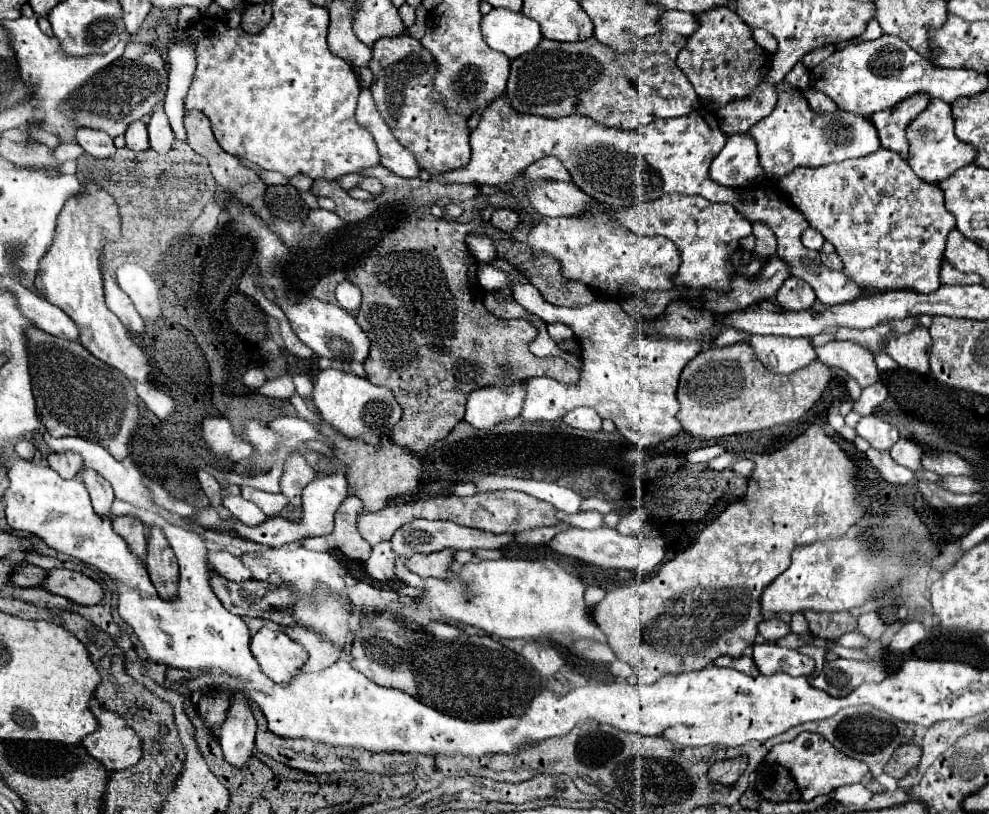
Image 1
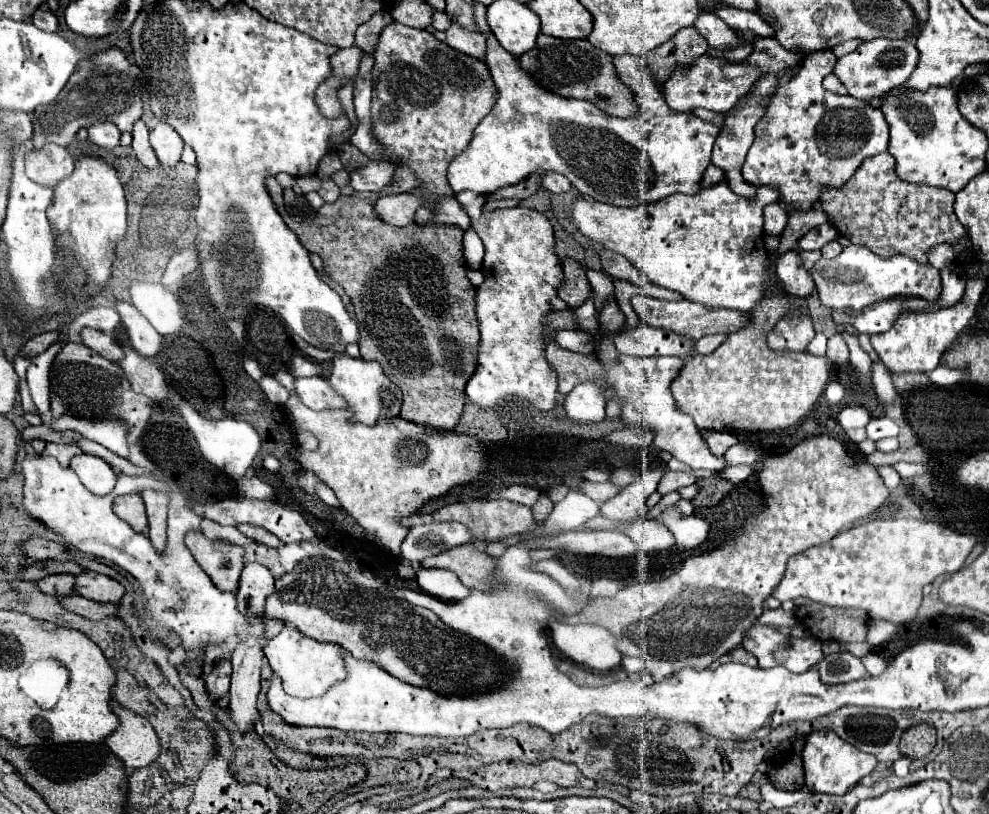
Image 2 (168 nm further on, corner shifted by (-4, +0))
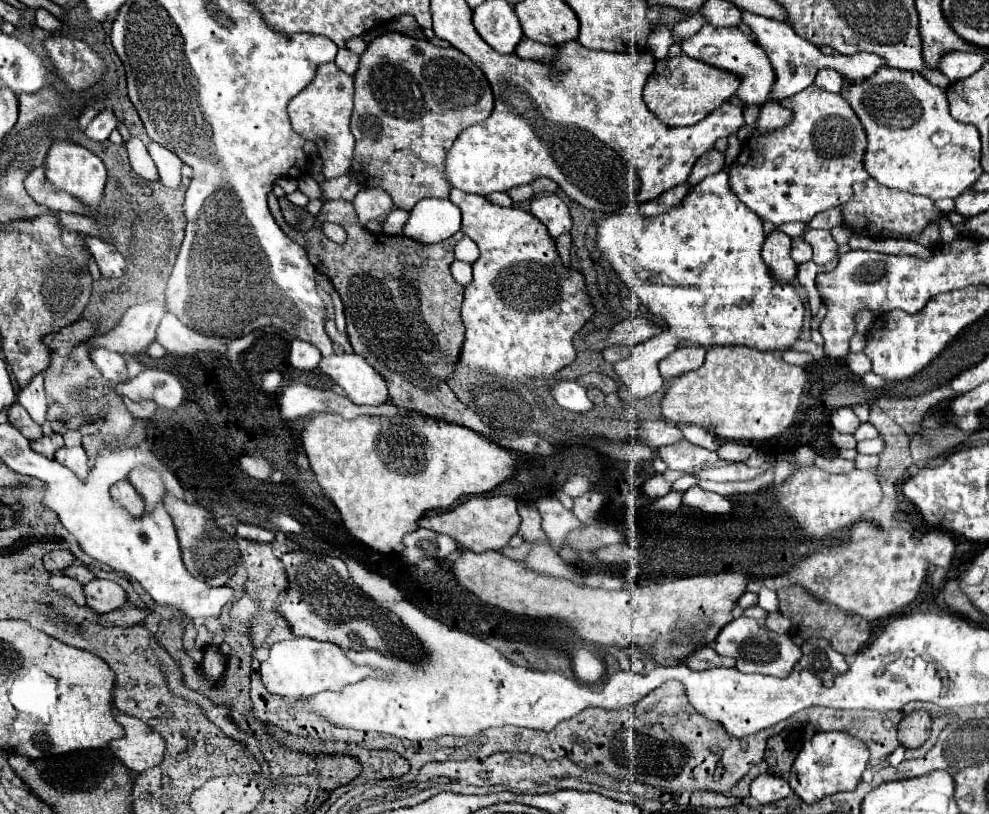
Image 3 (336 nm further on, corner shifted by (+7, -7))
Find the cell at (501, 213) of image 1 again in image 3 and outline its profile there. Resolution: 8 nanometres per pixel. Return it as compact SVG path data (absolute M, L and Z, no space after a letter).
M451 189L449 199L463 213L461 231L479 247L473 289L465 289L461 309L467 329L461 365L533 389L535 381L553 377L577 357L573 335L595 311L585 293L585 277L561 265L555 241L531 213L499 207L459 189Z

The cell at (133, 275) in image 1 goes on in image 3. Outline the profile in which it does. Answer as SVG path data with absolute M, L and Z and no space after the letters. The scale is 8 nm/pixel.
M167 313L157 327L157 343L175 355L193 355L197 351L219 351L225 355L225 343L221 339L189 329L171 313Z

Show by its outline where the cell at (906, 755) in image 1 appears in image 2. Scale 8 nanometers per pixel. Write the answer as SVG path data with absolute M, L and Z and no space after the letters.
M928 722L914 724L902 734L900 740L900 752L908 758L924 758L936 744L936 730Z

